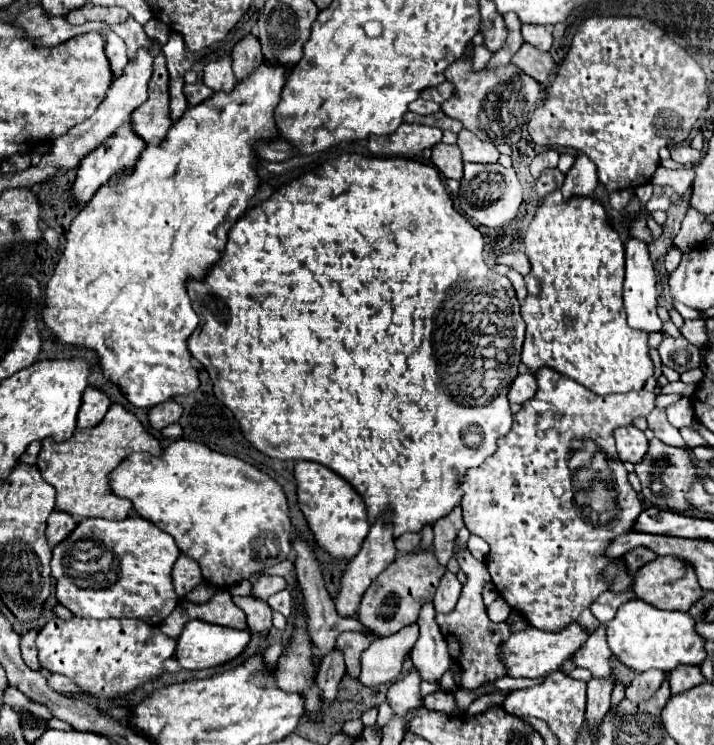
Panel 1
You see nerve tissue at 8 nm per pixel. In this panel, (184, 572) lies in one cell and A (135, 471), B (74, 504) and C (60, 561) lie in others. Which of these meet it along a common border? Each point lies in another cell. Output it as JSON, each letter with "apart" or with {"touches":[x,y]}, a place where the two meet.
{"A":{"touches":[196,562]},"B":"apart","C":{"touches":[171,576]}}

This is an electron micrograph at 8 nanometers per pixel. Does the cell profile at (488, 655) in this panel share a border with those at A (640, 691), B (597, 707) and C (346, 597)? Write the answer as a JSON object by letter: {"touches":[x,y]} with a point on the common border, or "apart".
{"A":"apart","B":"apart","C":"apart"}

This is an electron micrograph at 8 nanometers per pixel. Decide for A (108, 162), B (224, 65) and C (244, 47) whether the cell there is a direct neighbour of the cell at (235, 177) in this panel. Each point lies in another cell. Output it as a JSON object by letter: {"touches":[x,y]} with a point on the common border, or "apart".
{"A":{"touches":[115,178]},"B":{"touches":[227,92]},"C":{"touches":[251,73]}}

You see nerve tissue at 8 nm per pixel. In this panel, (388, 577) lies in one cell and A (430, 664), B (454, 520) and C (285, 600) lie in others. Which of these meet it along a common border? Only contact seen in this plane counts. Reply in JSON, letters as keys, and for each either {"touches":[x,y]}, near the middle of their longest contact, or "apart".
{"A":{"touches":[420,608]},"B":{"touches":[437,560]},"C":"apart"}

